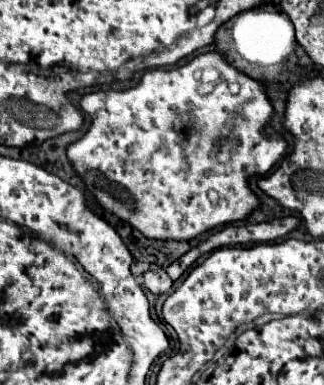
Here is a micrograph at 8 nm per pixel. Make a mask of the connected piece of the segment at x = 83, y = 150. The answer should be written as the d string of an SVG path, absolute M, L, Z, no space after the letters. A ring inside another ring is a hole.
M205 53L195 57L193 61L189 61L187 65L179 67L179 69L151 69L147 71L139 85L127 91L109 91L109 93L89 93L81 99L81 109L91 117L91 127L89 131L73 145L67 147L67 157L71 159L75 171L81 175L81 179L85 179L85 185L89 191L93 191L93 195L97 197L97 201L111 213L115 213L117 217L121 217L123 221L127 221L131 227L139 229L145 237L149 239L177 239L177 241L189 241L213 227L233 223L244 220L257 205L257 197L255 193L249 189L247 185L247 177L253 173L267 173L273 169L273 165L283 157L287 143L281 137L271 137L265 133L265 123L269 121L273 107L265 95L265 89L261 83L253 81L251 77L239 73L237 69L229 67L229 63L223 59L221 53ZM229 85L239 85L239 91L233 93L229 89Z

